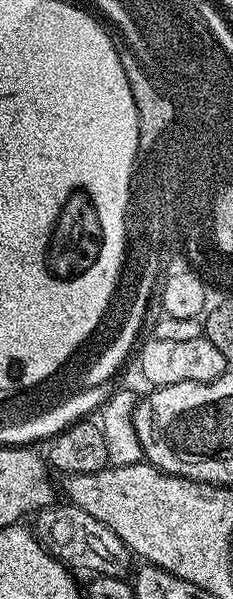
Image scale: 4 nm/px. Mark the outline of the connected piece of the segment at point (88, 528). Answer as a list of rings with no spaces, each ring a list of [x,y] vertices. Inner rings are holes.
[[[57,502],[52,507],[35,513],[35,520],[34,531],[37,540],[47,548],[49,554],[55,556],[61,564],[69,569],[81,568],[82,571],[88,572],[87,574],[97,576],[124,578],[129,575],[130,569],[133,567],[133,553],[122,542],[122,538],[118,538],[118,534],[114,534],[114,530],[110,530],[110,526],[106,526],[98,518],[86,514],[86,510],[75,508],[70,502]]]

